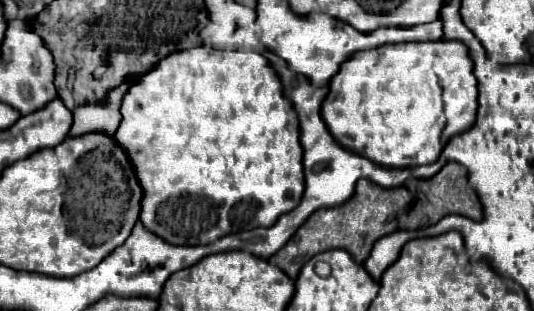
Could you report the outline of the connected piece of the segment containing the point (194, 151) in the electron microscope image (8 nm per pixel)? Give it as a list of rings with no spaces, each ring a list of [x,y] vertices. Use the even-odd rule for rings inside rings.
[[[194,47],[186,51],[178,51],[174,55],[168,55],[162,59],[148,75],[142,77],[140,83],[134,83],[130,91],[122,99],[122,123],[116,131],[118,143],[128,151],[134,169],[138,173],[140,185],[144,189],[144,199],[142,199],[142,213],[140,221],[146,225],[148,231],[160,235],[172,245],[208,245],[224,235],[238,233],[238,231],[248,231],[256,227],[270,227],[278,221],[280,215],[286,211],[292,211],[304,191],[304,167],[302,167],[302,145],[300,145],[300,127],[298,127],[298,117],[296,111],[290,103],[290,99],[284,97],[282,93],[282,83],[268,63],[266,57],[260,53],[244,53],[244,51],[220,51],[214,47]]]

